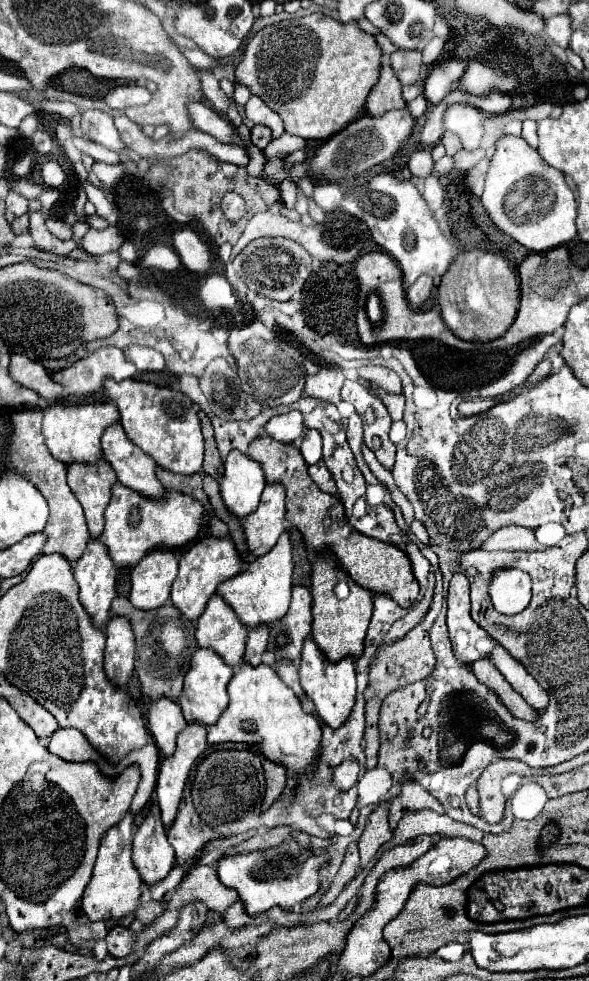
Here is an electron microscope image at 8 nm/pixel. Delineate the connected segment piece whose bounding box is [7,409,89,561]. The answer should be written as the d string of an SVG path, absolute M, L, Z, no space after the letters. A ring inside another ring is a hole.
M41 409L17 411L9 417L9 421L11 421L11 443L9 443L9 451L7 451L7 461L13 469L17 469L25 477L29 477L49 503L49 521L45 525L47 543L43 547L43 553L47 553L47 555L49 553L61 553L69 561L77 561L83 555L83 549L85 549L87 539L89 539L85 515L83 515L79 499L71 493L71 489L67 485L67 479L65 479L67 465L63 465L63 461L55 459L49 453L49 449L45 447L45 441L41 435L41 419L43 419Z

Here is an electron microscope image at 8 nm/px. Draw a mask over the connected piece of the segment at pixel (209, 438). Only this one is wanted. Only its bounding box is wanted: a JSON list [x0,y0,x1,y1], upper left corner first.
[199,409,223,479]

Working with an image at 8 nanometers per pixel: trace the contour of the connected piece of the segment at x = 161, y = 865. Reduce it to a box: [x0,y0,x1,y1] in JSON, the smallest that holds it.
[133,803,175,883]

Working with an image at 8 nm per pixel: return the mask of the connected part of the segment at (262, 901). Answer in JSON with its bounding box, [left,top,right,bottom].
[217,841,327,915]

